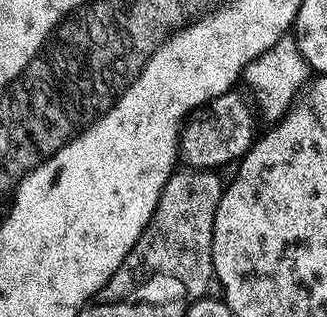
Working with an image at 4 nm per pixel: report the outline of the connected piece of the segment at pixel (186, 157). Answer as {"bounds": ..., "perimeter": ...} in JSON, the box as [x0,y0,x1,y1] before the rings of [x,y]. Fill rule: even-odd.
{"bounds":[179,91,254,171],"perimeter":[[[236,91],[223,93],[216,98],[211,108],[197,108],[188,114],[180,130],[179,160],[183,164],[185,161],[188,169],[201,171],[215,170],[215,165],[224,165],[227,161],[235,162],[252,147],[254,132],[252,133],[251,117],[247,103],[236,94]]]}

